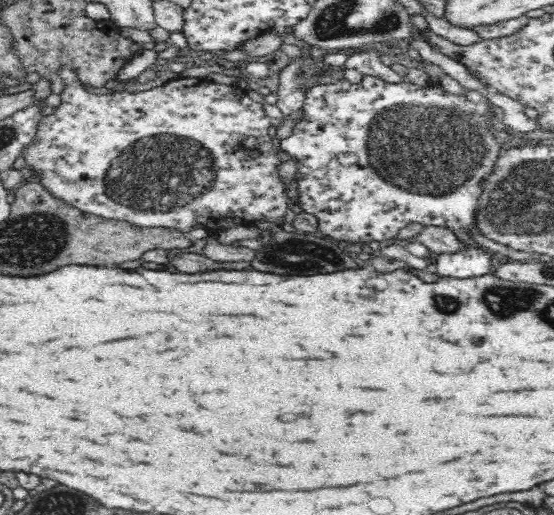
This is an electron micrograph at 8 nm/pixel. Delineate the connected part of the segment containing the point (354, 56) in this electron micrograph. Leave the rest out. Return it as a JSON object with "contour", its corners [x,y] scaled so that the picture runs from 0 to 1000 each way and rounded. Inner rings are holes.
{"contour":[[[679,89],[655,101],[634,103],[616,134],[644,134],[655,148],[673,148],[702,155],[702,159],[724,159],[726,151],[688,118],[682,93],[684,89]]]}

